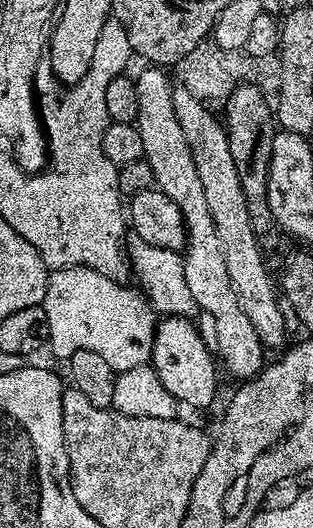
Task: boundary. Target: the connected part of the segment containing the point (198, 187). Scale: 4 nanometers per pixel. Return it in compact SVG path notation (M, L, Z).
M144 68L134 81L138 92L138 112L134 123L138 136L142 138L143 161L150 164L156 181L155 189L160 190L174 202L182 212L184 230L188 234L187 243L182 251L187 287L190 288L195 305L208 313L212 321L212 334L216 337L215 353L219 361L236 377L236 380L255 378L266 365L266 348L254 332L246 312L238 305L238 296L234 296L234 284L230 284L230 275L226 272L226 260L222 256L222 243L218 241L218 232L214 228L214 216L206 204L206 192L202 180L198 180L198 168L194 168L194 156L178 124L178 115L174 112L173 81L167 78L160 68Z

